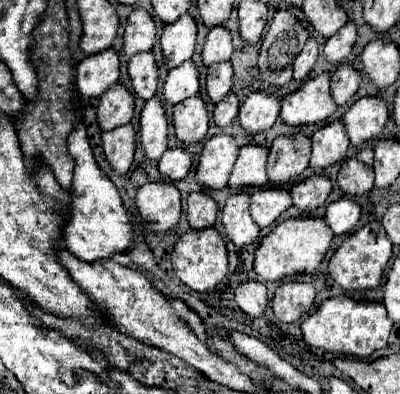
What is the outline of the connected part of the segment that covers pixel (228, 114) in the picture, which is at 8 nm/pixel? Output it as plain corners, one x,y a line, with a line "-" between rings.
229,92
213,110
213,122
217,128
225,128
233,122
233,118
239,112
239,100
233,92

